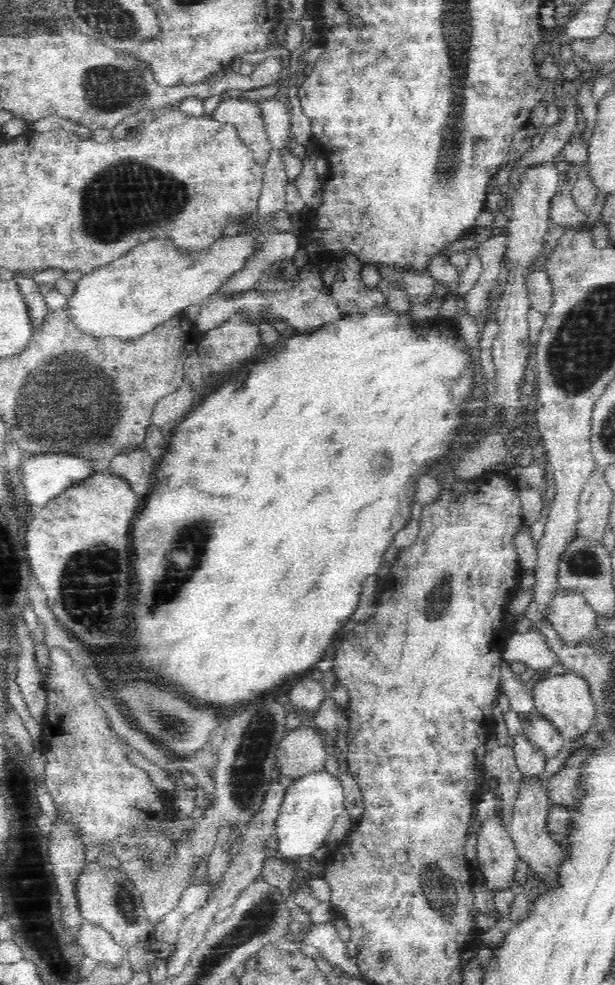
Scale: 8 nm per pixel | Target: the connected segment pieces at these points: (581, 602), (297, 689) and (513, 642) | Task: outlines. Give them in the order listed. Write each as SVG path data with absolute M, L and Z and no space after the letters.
M558 586L545 612L546 618L552 623L554 634L570 645L585 642L596 627L597 614L586 601L584 593L578 589L568 591Z
M309 676L294 682L290 686L290 690L286 692L286 696L288 696L290 704L293 704L296 710L306 710L316 714L316 710L320 708L320 704L328 695L324 693L321 682L313 680Z
M536 629L507 636L500 647L502 660L520 661L536 672L546 674L557 661L558 655L548 646L546 636Z

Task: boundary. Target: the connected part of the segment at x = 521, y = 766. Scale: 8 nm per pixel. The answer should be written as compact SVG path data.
M524 732L515 737L513 753L517 769L524 775L542 774L549 759L536 744L531 742L530 737L524 735Z

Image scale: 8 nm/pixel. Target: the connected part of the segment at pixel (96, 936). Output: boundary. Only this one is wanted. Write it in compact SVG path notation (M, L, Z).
M82 919L77 926L75 940L85 956L98 962L119 966L127 954L112 935L98 924Z

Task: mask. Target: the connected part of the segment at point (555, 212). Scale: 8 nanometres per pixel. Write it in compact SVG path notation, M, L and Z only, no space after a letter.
M571 193L554 196L549 208L549 219L552 223L574 230L591 230L586 224L589 212L581 210L573 200Z

